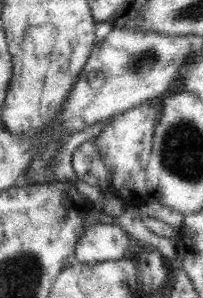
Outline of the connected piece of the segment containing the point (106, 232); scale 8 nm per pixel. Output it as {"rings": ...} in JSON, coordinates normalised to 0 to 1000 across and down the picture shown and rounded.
{"rings":[[[507,735],[433,762],[384,802],[374,872],[389,883],[483,883],[606,869],[645,799],[567,738]]]}

